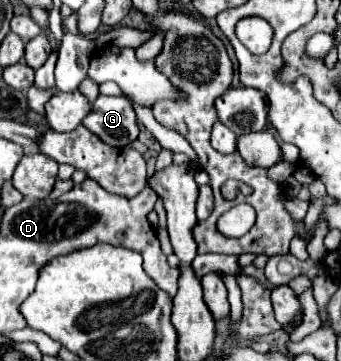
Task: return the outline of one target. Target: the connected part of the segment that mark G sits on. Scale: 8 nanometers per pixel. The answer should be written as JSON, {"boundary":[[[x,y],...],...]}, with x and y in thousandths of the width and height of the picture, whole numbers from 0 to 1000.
{"boundary":[[[287,266],[240,343],[299,393],[364,410],[405,382],[405,332],[387,288],[364,266]]]}

